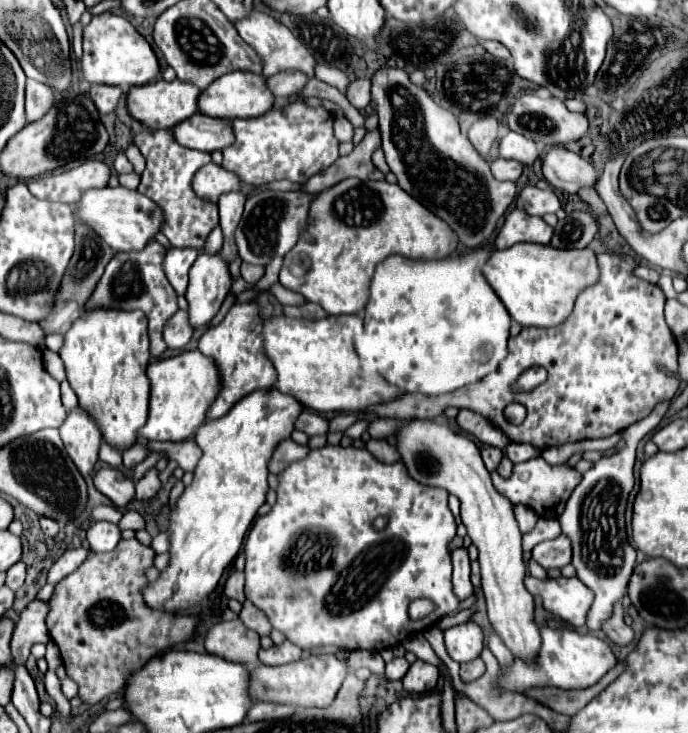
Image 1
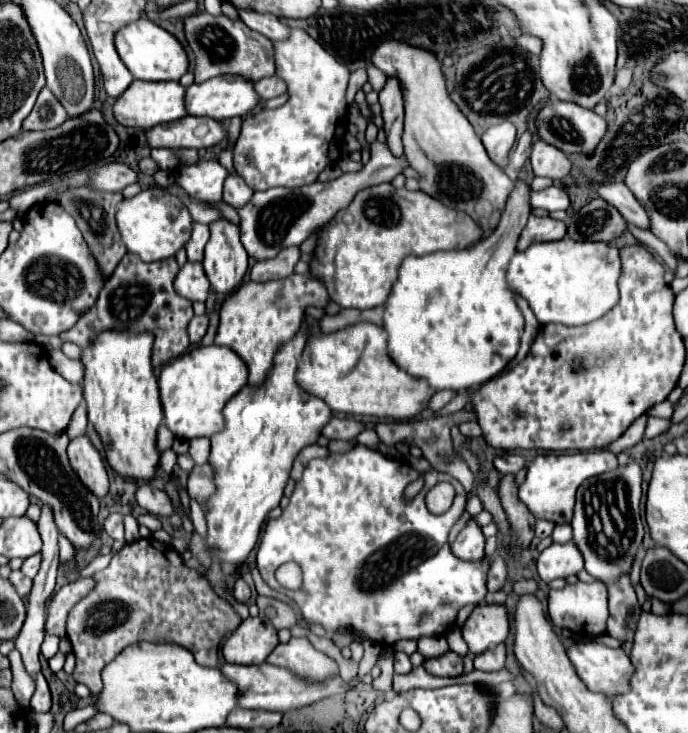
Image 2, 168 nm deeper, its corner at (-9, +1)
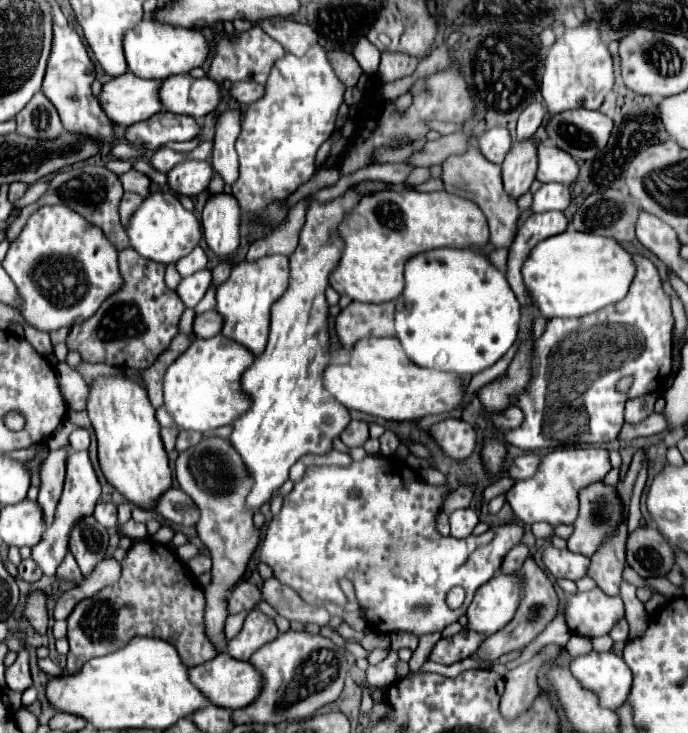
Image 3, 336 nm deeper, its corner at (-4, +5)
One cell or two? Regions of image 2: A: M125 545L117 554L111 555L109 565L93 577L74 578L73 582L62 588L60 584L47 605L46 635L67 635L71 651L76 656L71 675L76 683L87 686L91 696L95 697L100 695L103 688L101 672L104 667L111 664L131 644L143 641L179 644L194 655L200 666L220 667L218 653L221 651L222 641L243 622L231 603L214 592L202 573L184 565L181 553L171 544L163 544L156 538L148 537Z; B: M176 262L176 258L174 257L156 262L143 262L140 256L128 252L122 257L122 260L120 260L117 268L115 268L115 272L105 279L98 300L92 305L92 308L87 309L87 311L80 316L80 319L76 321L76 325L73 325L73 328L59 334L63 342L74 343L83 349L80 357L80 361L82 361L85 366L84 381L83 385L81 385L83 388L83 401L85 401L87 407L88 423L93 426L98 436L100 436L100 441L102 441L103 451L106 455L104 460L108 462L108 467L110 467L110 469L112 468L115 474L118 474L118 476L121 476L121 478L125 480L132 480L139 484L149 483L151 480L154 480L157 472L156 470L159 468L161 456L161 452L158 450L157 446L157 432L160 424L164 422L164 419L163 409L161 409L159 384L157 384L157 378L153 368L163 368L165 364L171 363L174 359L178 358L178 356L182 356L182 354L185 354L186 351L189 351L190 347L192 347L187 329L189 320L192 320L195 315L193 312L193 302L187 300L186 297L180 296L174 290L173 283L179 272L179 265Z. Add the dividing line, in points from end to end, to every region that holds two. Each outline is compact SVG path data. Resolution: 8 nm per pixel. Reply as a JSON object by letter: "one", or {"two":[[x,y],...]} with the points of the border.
{"A":{"two":[[93,577],[94,586],[67,615],[65,624],[66,634]]},"B":{"two":[[83,349],[97,334],[104,330],[148,331],[153,336],[150,355],[153,367]]}}

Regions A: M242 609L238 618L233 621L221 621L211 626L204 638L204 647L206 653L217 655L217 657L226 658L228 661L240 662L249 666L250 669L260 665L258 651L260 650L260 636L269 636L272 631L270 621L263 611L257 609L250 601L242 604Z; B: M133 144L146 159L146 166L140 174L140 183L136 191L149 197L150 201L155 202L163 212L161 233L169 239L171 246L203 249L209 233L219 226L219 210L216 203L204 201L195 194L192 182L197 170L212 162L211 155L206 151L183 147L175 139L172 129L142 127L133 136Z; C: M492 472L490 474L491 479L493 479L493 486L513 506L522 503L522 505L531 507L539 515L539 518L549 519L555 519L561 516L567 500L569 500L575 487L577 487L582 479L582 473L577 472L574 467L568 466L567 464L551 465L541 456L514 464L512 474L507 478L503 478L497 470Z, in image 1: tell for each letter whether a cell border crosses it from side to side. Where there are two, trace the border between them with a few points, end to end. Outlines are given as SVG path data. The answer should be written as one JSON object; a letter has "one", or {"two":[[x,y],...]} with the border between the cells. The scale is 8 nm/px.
{"A":{"two":[[238,617],[245,626],[260,635]]},"B":"one","C":"one"}

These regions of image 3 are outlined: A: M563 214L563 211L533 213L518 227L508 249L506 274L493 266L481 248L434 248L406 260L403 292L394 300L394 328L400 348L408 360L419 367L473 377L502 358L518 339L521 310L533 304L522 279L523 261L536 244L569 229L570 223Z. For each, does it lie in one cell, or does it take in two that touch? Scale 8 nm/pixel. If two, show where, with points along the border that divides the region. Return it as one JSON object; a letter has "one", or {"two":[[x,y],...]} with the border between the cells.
{"A":{"two":[[505,274],[508,285],[521,309]]}}

